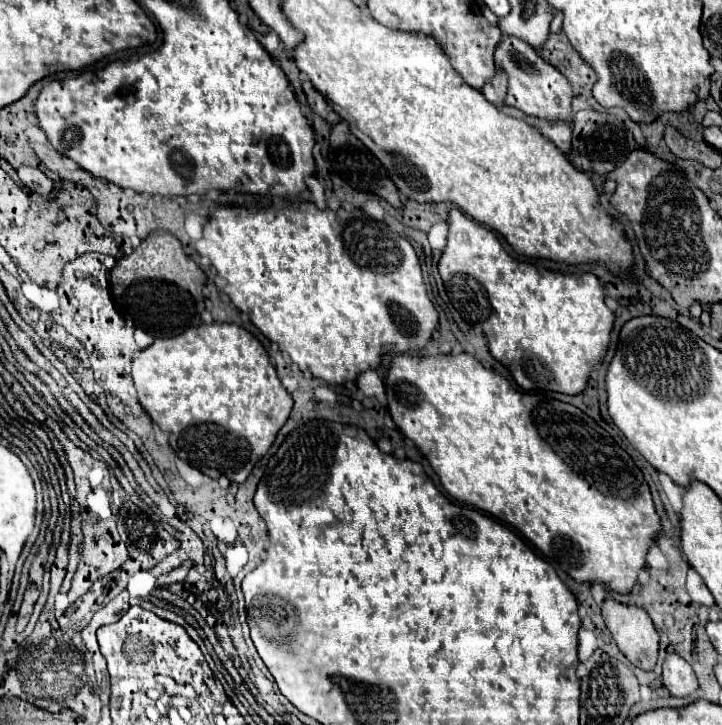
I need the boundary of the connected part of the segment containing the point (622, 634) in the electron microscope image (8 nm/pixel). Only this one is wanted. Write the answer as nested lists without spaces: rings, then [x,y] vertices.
[[[606,598],[602,604],[602,616],[604,616],[604,622],[606,622],[608,630],[612,632],[618,648],[624,652],[624,656],[634,666],[640,666],[642,670],[652,670],[656,664],[656,658],[658,658],[658,632],[654,628],[654,622],[648,618],[646,610],[640,606],[626,606],[612,598]]]

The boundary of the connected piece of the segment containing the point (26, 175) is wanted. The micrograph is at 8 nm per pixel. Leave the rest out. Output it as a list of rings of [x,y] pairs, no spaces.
[[[20,166],[18,178],[22,180],[22,184],[26,188],[30,188],[32,192],[38,192],[42,196],[46,196],[54,186],[54,182],[44,172],[40,172],[40,168],[34,168],[34,166]]]

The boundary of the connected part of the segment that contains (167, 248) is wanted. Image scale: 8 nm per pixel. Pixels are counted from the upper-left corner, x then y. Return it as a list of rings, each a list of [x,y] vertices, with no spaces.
[[[164,230],[152,232],[132,254],[120,258],[110,270],[110,292],[116,310],[122,318],[156,338],[176,336],[186,328],[202,324],[202,284],[202,270],[184,254],[182,244]]]

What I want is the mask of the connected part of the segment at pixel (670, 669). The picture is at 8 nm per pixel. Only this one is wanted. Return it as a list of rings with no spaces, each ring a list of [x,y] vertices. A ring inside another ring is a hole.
[[[676,652],[668,654],[662,668],[664,668],[664,672],[662,672],[664,684],[672,696],[688,696],[698,688],[692,666],[680,654],[676,654]]]

